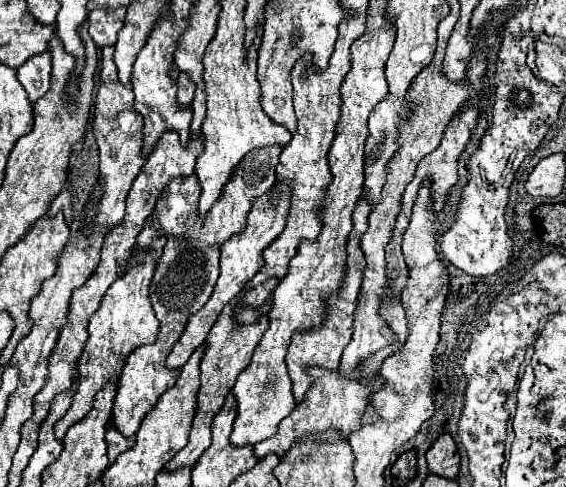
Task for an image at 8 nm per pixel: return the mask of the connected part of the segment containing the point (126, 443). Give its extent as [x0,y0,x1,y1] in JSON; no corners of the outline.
[107,424,135,466]

